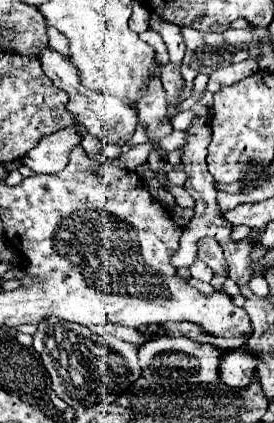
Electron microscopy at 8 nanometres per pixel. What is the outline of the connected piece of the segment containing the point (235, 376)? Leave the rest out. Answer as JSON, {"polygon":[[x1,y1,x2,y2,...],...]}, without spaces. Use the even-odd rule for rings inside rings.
{"polygon":[[248,350,228,352,220,364,220,378,230,388,242,388,248,384,248,376,258,368,258,360]]}

